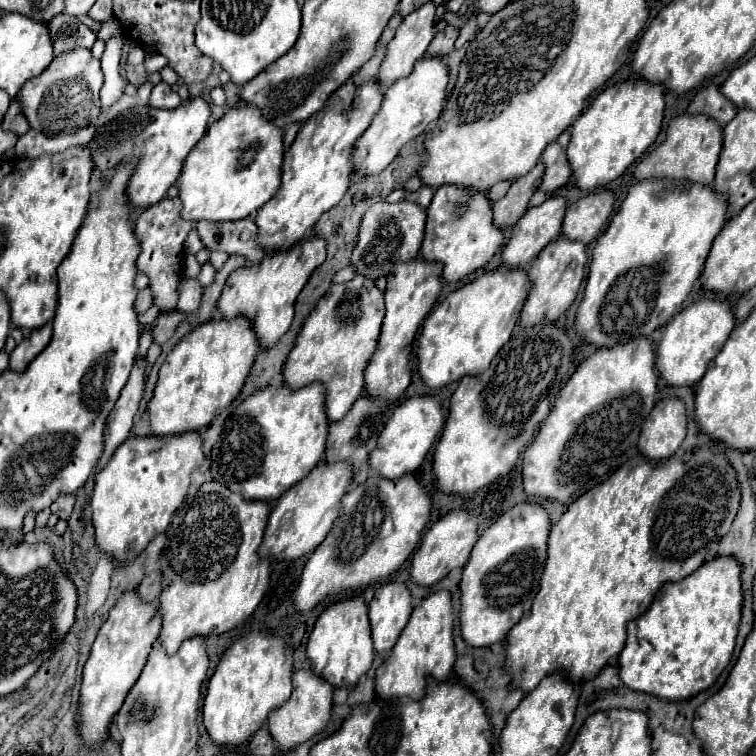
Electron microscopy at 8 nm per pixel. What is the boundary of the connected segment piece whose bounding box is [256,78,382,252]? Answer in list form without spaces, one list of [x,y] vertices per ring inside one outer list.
[[[376,78],[368,80],[362,86],[356,86],[354,80],[346,80],[330,98],[326,106],[310,116],[296,140],[284,154],[282,164],[282,186],[272,200],[268,200],[256,216],[258,224],[258,242],[268,250],[286,250],[292,244],[300,242],[310,228],[318,222],[318,218],[336,206],[354,176],[352,168],[352,152],[360,134],[370,126],[382,102],[382,84]]]

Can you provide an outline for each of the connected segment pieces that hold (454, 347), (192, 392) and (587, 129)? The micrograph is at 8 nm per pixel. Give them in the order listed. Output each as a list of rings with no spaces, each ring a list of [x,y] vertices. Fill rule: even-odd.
[[[496,268],[450,292],[446,300],[422,324],[422,332],[418,338],[418,372],[422,380],[430,388],[440,388],[454,380],[460,380],[462,376],[474,376],[486,370],[498,350],[510,340],[518,322],[518,314],[522,312],[522,302],[526,302],[526,290],[530,290],[530,282],[526,282],[526,270]]]
[[[220,318],[196,326],[172,348],[160,368],[154,398],[148,404],[150,434],[170,436],[210,426],[240,394],[260,350],[262,346],[258,346],[258,338],[254,338],[254,330],[250,330],[246,318],[234,318],[234,322]]]
[[[632,78],[616,82],[604,88],[592,104],[572,124],[572,138],[566,148],[576,186],[582,190],[594,190],[604,186],[636,162],[648,146],[654,144],[664,118],[664,86],[648,82],[644,78]]]

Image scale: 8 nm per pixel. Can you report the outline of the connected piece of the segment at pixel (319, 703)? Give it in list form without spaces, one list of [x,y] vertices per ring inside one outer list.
[[[302,668],[302,670],[294,672],[292,686],[294,686],[294,690],[292,690],[290,700],[268,714],[268,730],[270,730],[272,738],[278,742],[280,750],[284,750],[284,752],[296,748],[298,744],[310,740],[314,734],[322,732],[330,720],[330,710],[334,704],[330,682],[318,678],[310,668]]]

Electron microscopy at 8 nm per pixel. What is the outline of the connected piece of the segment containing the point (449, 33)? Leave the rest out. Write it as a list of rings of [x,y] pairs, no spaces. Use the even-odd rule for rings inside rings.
[[[448,24],[446,30],[436,32],[436,36],[432,38],[426,54],[430,54],[430,56],[448,56],[452,52],[452,48],[454,48],[456,38],[458,38],[458,28]]]

